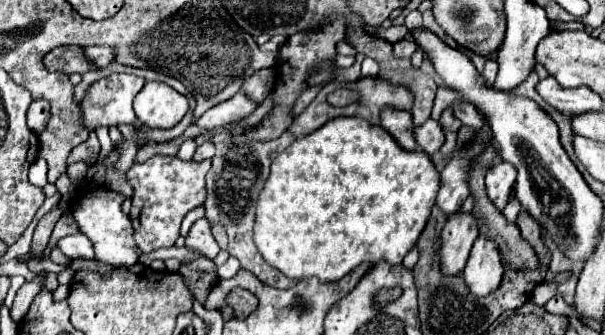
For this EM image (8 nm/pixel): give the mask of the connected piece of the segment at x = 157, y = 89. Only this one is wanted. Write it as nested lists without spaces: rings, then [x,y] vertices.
[[[146,82],[144,84],[144,90],[138,92],[136,98],[134,98],[134,112],[136,112],[136,118],[142,124],[150,126],[150,128],[172,128],[188,112],[188,98],[182,96],[180,92],[176,92],[174,88],[170,88],[168,84],[162,84],[162,82]]]

